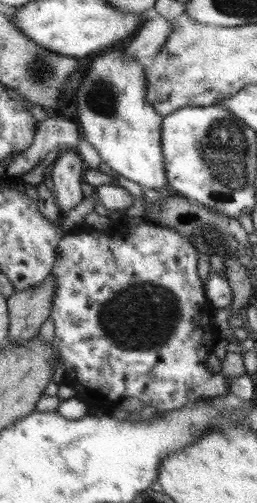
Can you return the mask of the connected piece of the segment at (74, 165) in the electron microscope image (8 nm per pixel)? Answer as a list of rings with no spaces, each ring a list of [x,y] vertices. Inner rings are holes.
[[[74,152],[62,154],[56,164],[52,164],[48,173],[48,184],[56,204],[62,212],[69,212],[83,200],[84,173],[87,167],[82,157]]]

